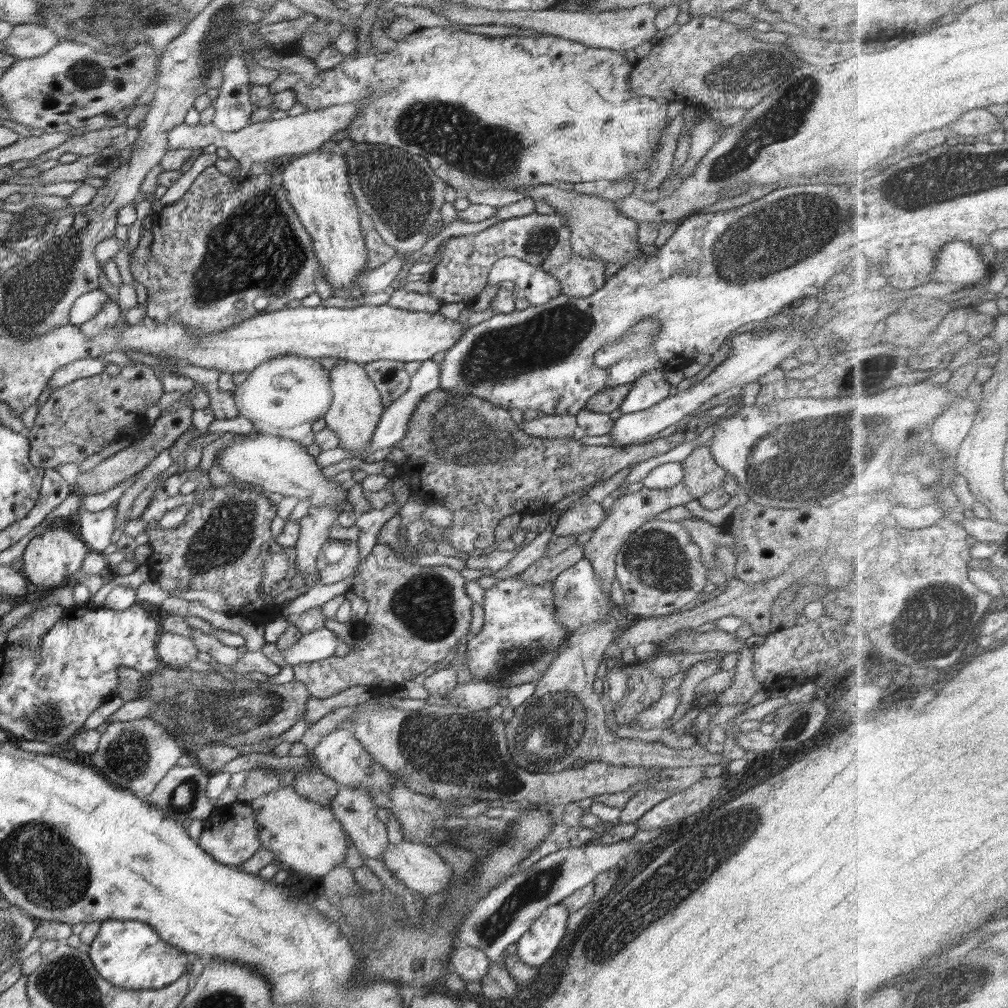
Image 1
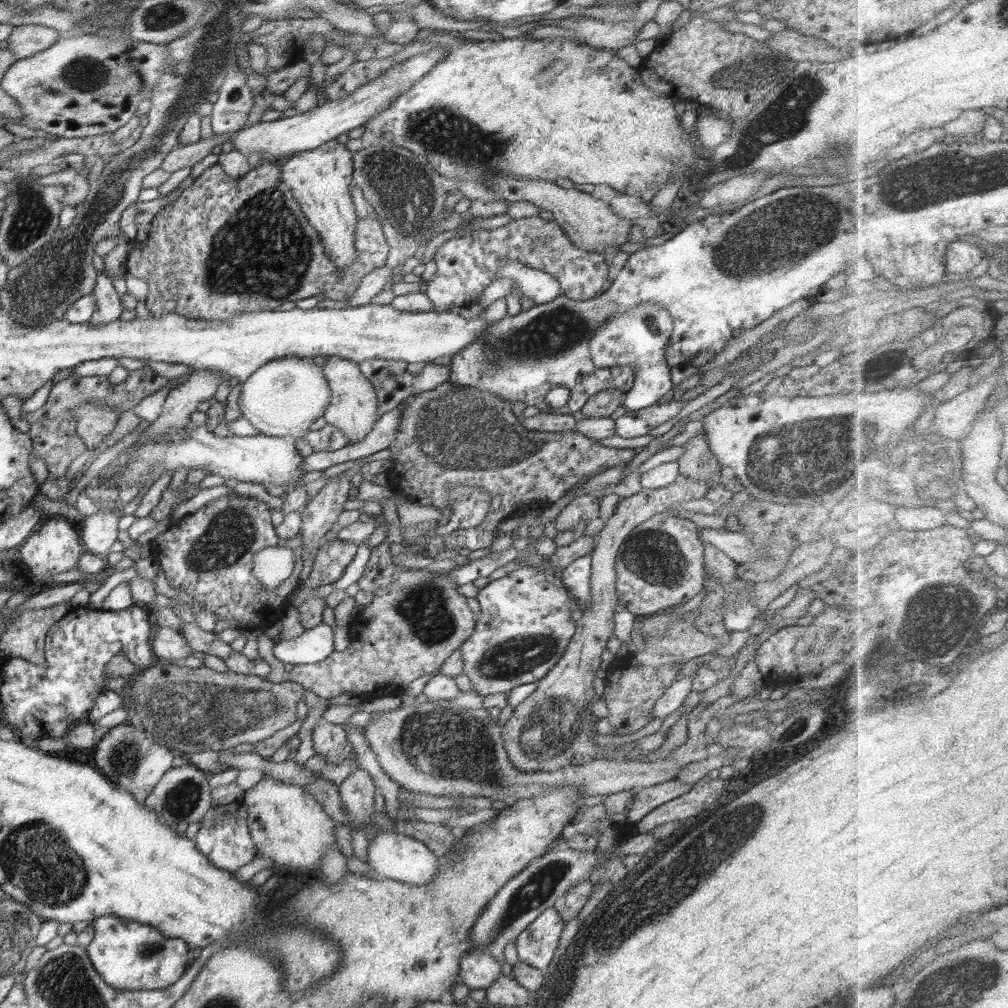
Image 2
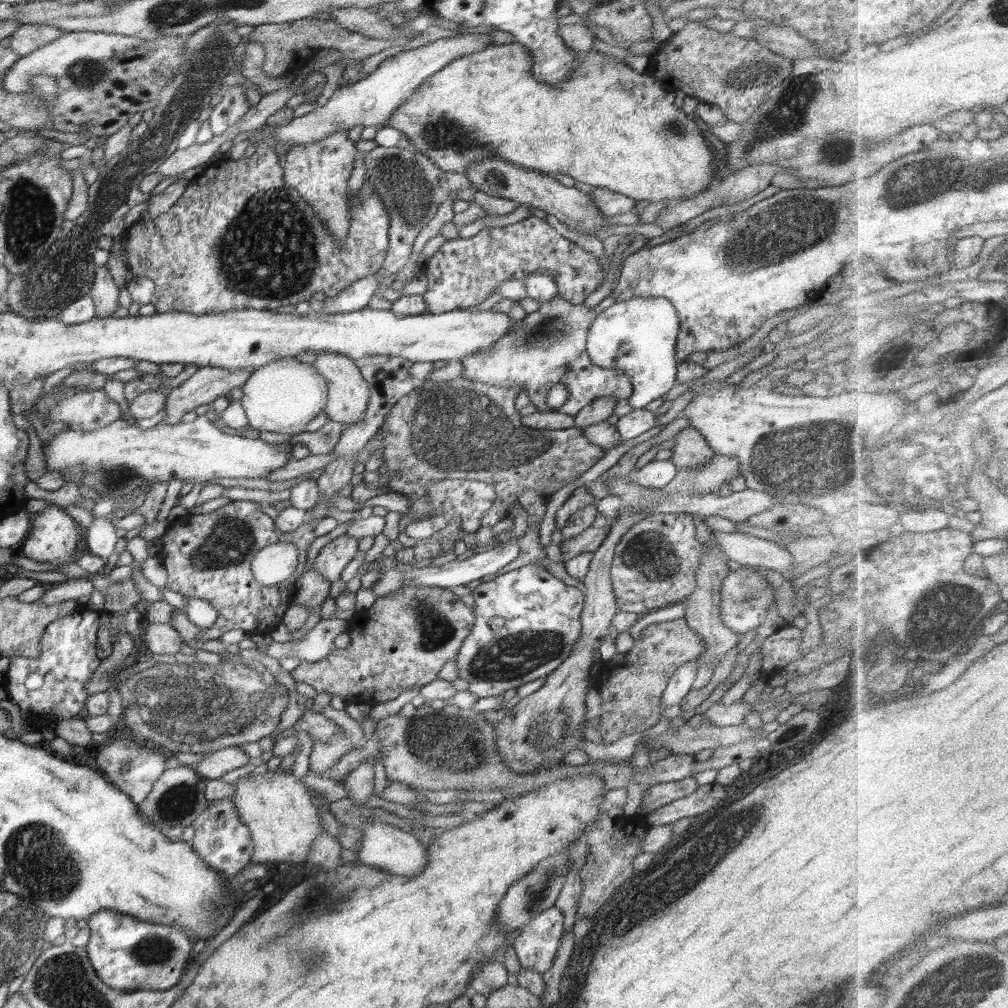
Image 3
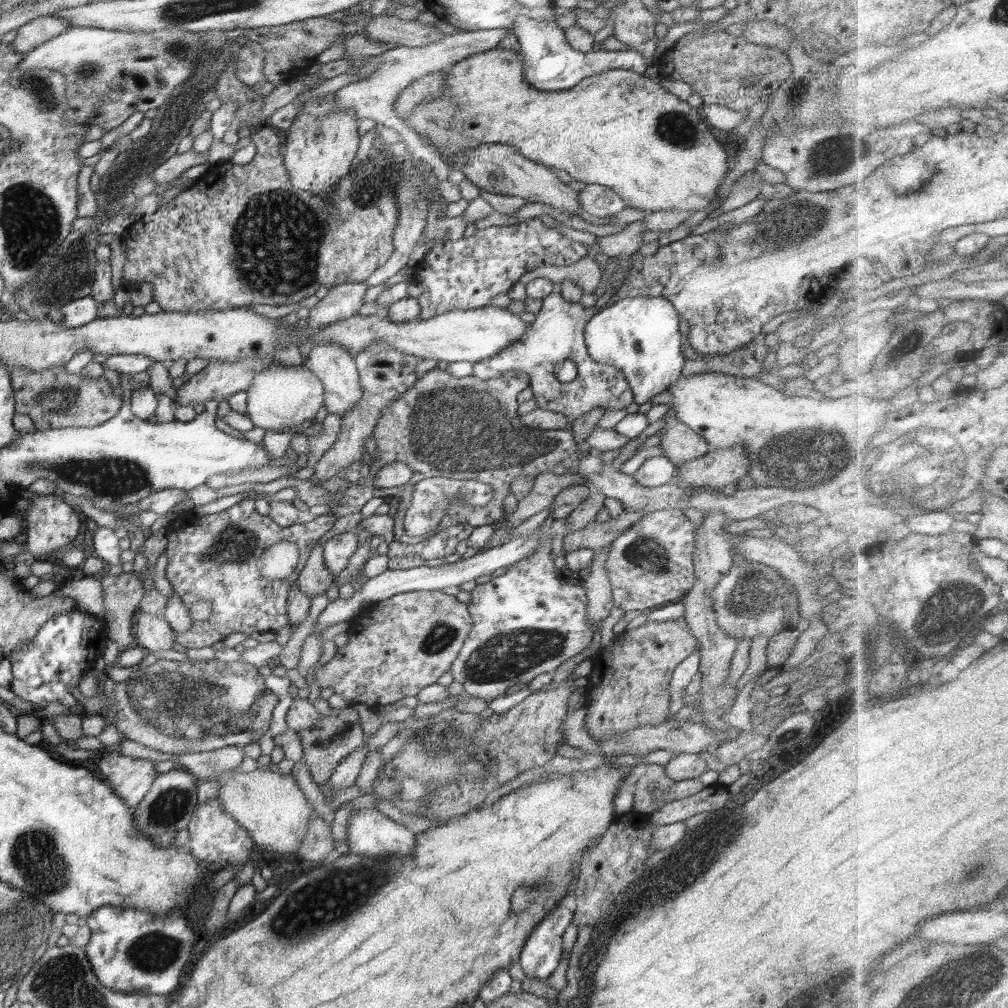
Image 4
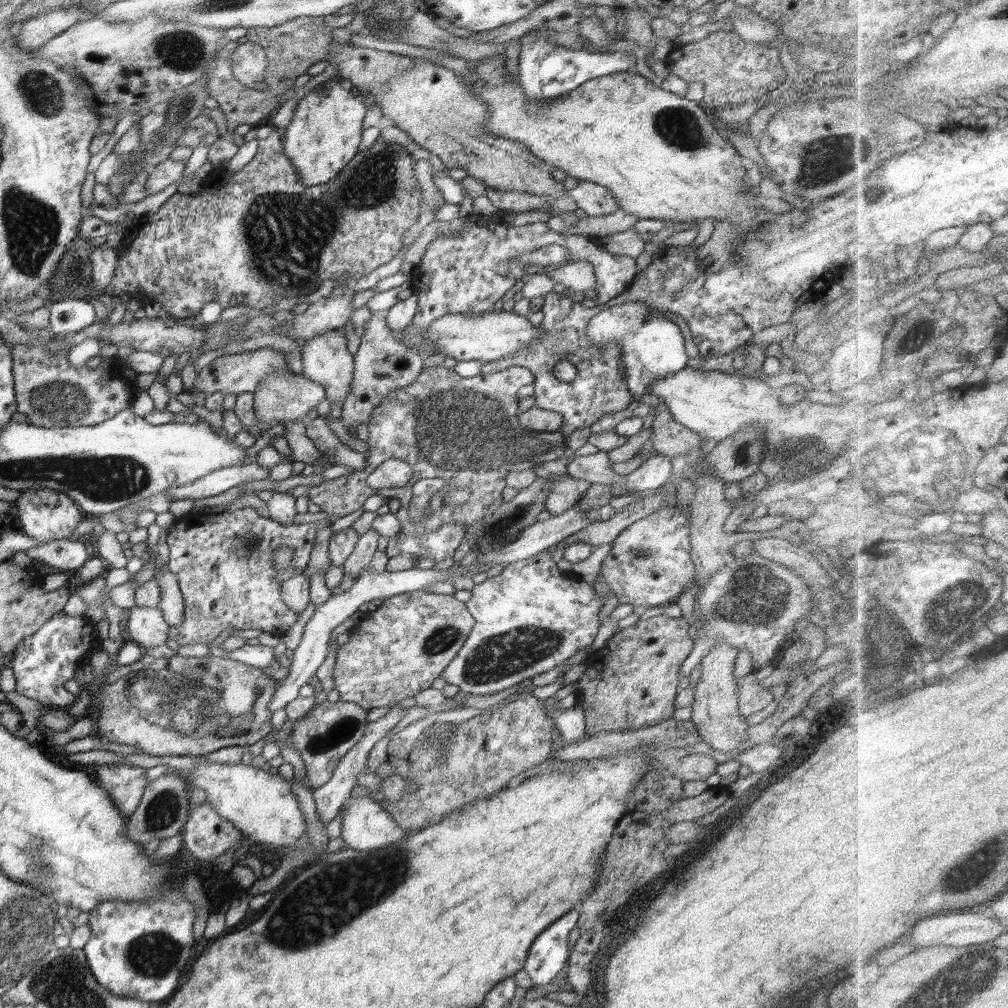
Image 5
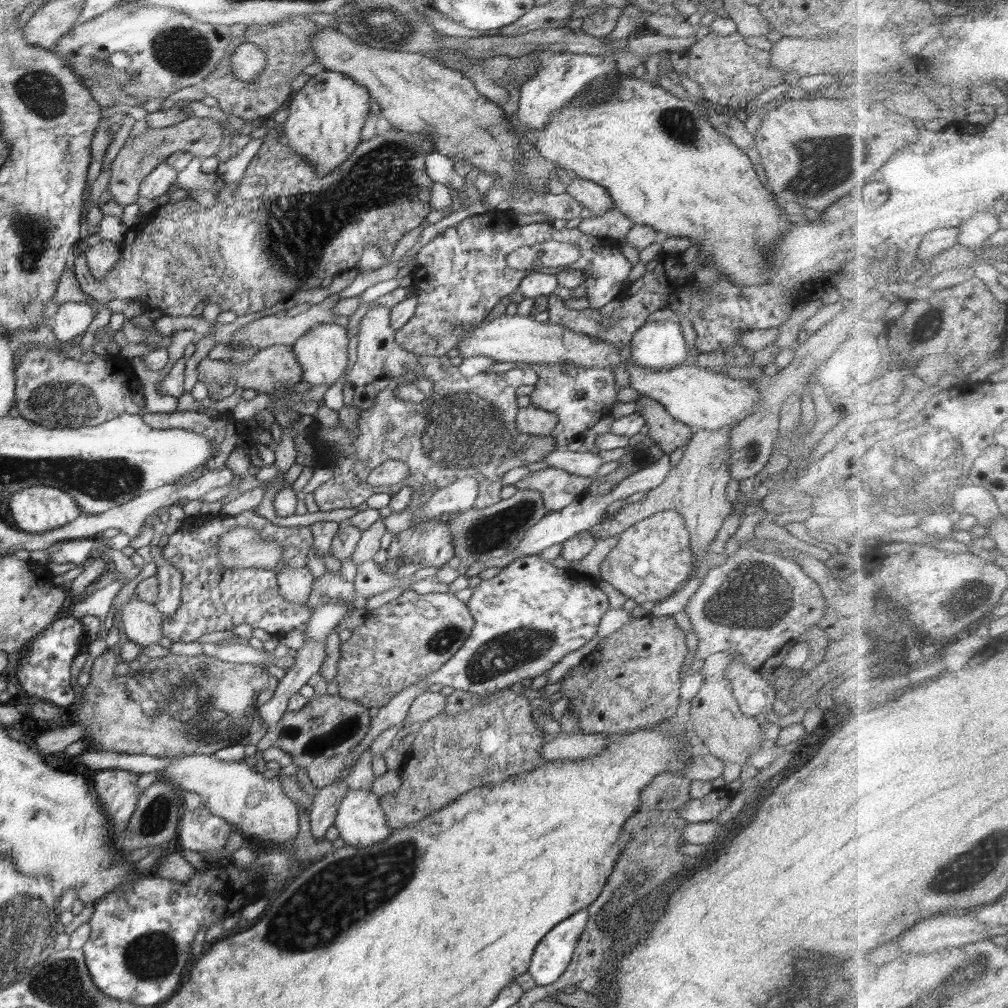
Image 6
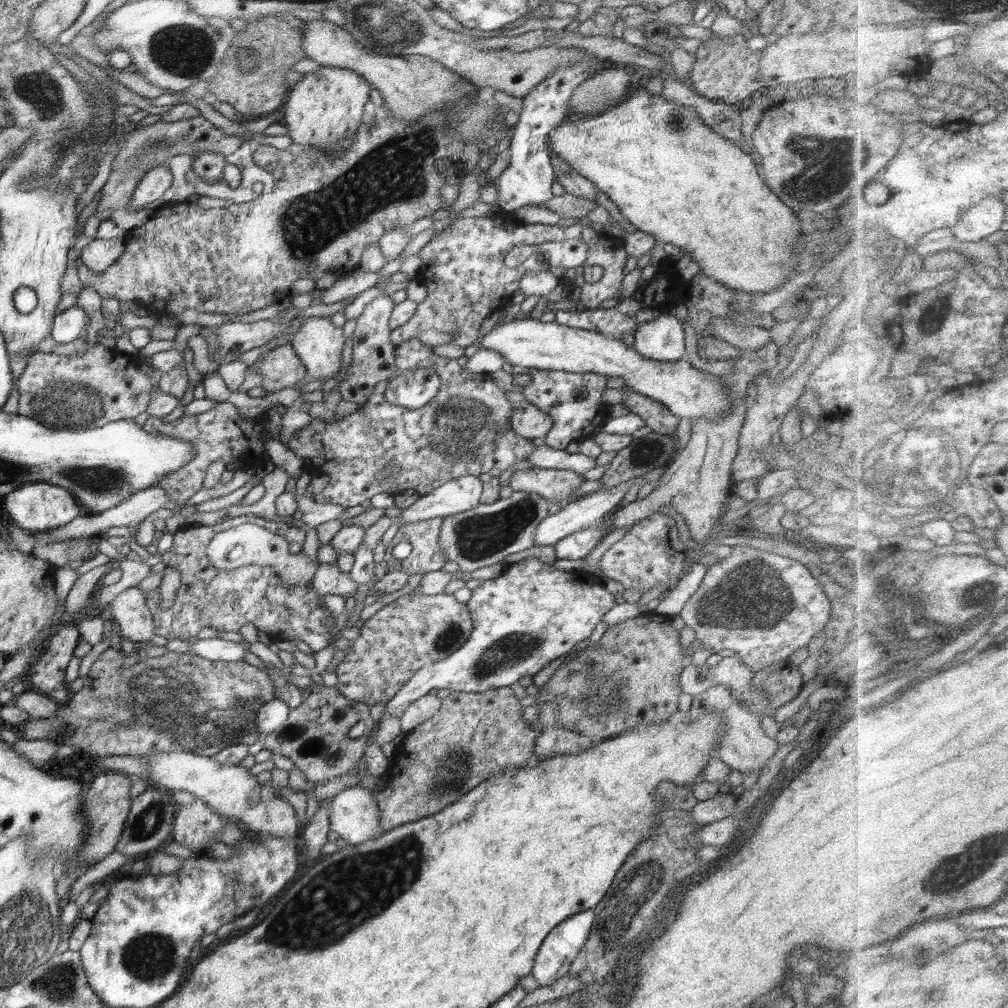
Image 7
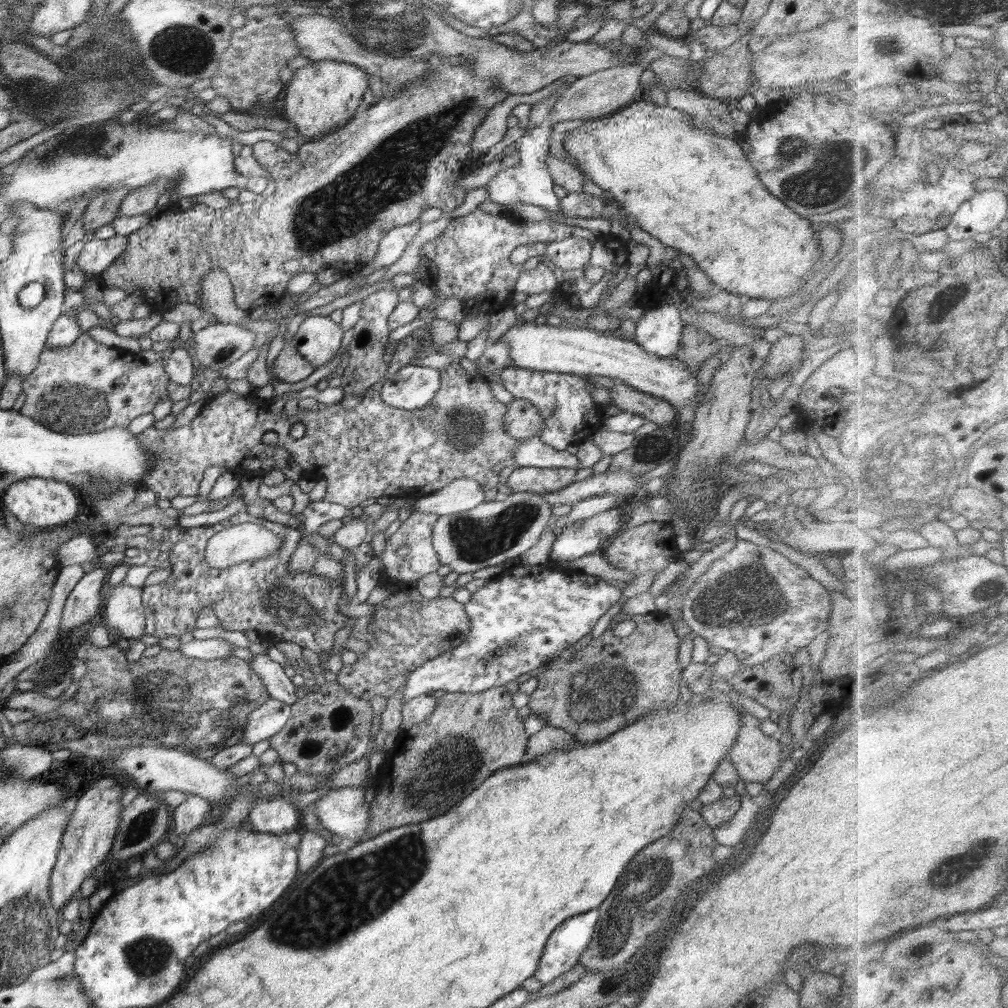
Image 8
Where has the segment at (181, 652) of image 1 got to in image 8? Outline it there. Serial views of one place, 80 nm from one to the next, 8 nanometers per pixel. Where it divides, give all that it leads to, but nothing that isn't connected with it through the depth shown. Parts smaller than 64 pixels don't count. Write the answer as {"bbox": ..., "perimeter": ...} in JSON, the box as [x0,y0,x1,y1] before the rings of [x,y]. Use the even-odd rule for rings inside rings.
{"bbox":[102,584,146,642],"perimeter":[[[127,584],[112,586],[102,620],[114,636],[136,642],[145,635],[146,609],[142,602],[142,591],[143,587],[134,588]]]}

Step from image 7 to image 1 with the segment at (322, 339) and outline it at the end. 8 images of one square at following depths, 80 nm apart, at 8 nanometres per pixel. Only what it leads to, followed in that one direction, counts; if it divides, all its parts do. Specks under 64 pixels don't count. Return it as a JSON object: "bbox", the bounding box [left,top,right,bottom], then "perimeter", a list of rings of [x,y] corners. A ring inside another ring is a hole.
{"bbox":[323,360,385,454],"perimeter":[[[342,360],[338,361],[331,370],[328,370],[328,379],[333,390],[333,401],[323,416],[327,427],[340,438],[340,448],[349,450],[353,454],[361,454],[361,452],[369,450],[374,429],[385,411],[375,382],[367,376],[364,367],[355,362]]]}

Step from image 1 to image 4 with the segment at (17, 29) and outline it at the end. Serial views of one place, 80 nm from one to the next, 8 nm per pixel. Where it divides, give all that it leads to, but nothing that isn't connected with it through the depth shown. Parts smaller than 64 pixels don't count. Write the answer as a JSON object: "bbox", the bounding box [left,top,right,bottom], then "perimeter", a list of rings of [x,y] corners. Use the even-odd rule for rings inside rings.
{"bbox":[12,15,70,56],"perimeter":[[[50,15],[37,17],[30,23],[18,28],[18,36],[12,42],[12,47],[23,56],[37,49],[42,43],[58,37],[70,29],[70,21],[62,17]]]}

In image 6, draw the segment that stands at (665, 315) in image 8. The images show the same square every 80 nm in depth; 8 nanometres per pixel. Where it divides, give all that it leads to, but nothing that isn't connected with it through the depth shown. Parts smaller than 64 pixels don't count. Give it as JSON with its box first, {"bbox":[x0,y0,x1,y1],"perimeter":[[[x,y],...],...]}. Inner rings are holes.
{"bbox":[630,321,692,370],"perimeter":[[[646,321],[630,341],[631,360],[651,370],[668,370],[692,362],[680,324]]]}

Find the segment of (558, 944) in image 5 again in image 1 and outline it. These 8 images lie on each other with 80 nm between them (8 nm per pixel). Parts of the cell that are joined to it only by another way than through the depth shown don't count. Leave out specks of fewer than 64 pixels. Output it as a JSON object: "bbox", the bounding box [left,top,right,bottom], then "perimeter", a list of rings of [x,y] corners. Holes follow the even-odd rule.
{"bbox":[517,903,568,967],"perimeter":[[[562,903],[549,906],[517,940],[519,959],[532,967],[542,966],[565,936],[568,916]]]}

